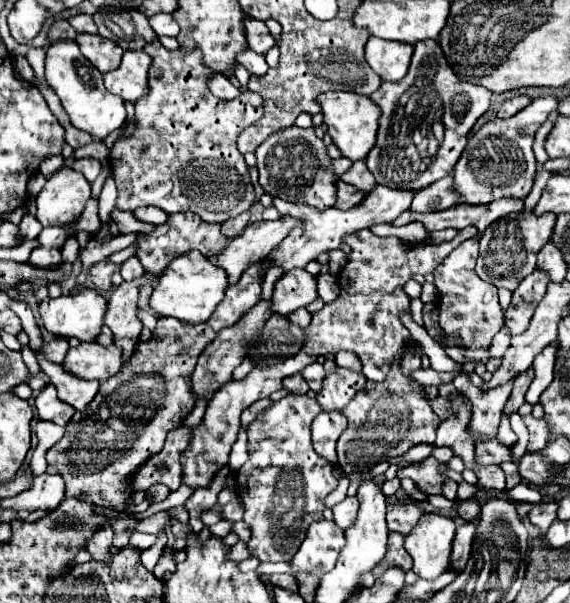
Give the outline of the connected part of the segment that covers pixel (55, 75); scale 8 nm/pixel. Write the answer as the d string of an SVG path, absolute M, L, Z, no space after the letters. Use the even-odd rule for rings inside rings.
M58 40L46 48L46 82L62 100L74 128L92 134L96 140L106 138L112 130L120 128L126 120L124 102L120 96L110 94L102 84L102 74L80 54L74 40Z

